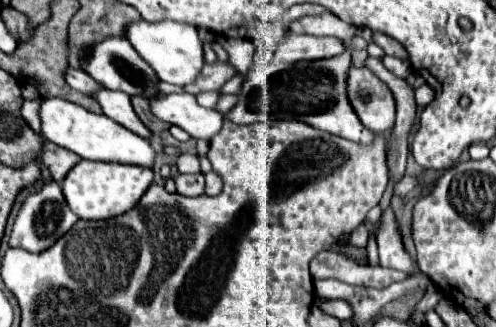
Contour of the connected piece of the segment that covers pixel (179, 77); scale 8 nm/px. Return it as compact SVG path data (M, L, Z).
M138 20L138 22L132 22L126 26L124 36L132 44L132 48L142 56L142 60L154 70L158 80L162 80L162 82L186 86L186 84L194 82L194 78L200 74L200 70L204 66L202 44L200 44L196 28L190 24Z

